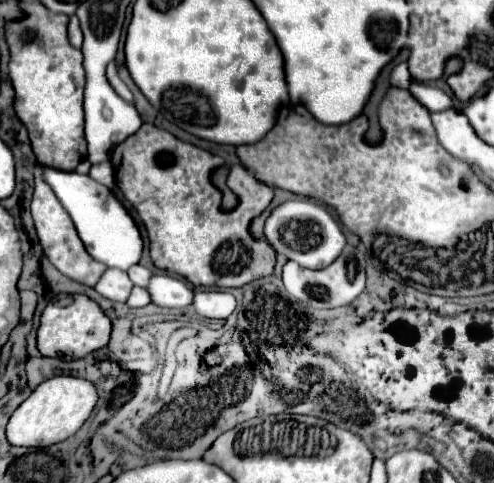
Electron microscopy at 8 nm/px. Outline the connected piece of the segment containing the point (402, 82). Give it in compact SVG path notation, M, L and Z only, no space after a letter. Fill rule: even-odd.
M405 62L397 64L397 66L391 70L389 82L391 82L391 86L395 86L395 88L403 88L403 90L409 90L409 88L411 88L413 78L411 78L411 74L409 74Z

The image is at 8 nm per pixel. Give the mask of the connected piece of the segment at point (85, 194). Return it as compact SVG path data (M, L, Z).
M45 166L41 170L43 170L43 180L51 186L63 208L69 212L79 232L79 238L83 240L87 252L97 262L103 262L107 268L119 268L119 270L127 270L139 262L143 250L141 234L135 222L131 220L131 216L125 212L125 208L119 204L119 200L111 194L107 186L77 172L63 172Z

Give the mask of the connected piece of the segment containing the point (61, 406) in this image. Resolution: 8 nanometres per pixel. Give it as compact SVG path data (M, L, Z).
M53 376L41 382L31 392L31 396L23 404L19 404L19 408L11 414L7 424L7 442L11 446L35 446L35 448L45 448L63 442L83 426L95 402L97 390L89 380L75 376Z

